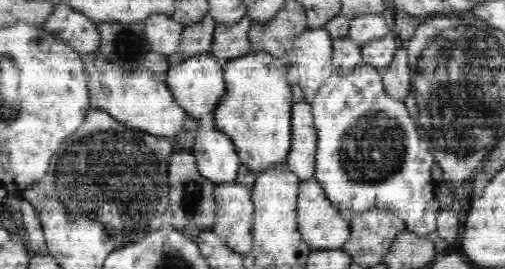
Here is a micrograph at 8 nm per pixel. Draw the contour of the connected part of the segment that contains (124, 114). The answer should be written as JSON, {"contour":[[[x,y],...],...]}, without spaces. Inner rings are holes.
{"contour":[[[99,51],[81,54],[84,61],[90,92],[90,108],[104,110],[118,122],[129,127],[148,131],[148,134],[175,138],[183,129],[187,112],[173,97],[164,81],[154,80],[154,74],[146,68],[130,71],[118,63],[106,59]]]}

